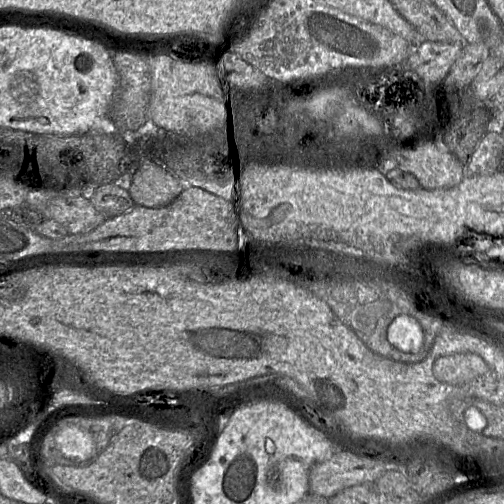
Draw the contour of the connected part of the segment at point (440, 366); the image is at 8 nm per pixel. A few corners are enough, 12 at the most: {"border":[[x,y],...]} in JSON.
{"border":[[478,354],[438,358],[434,376],[464,384],[489,370]]}

